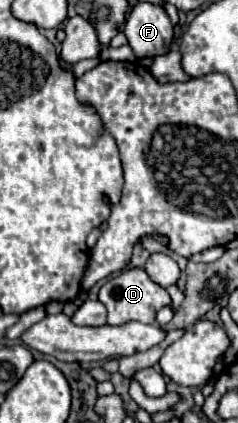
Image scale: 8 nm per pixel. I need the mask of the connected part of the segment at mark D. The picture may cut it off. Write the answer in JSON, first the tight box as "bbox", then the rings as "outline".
{"bbox":[100,267,172,325],"outline":[[[142,267],[126,269],[118,277],[104,283],[102,289],[100,289],[100,301],[108,309],[108,325],[124,325],[128,321],[154,323],[156,321],[156,311],[166,307],[166,305],[172,305],[172,299],[168,295],[168,291],[158,287],[156,283],[152,283]]]}

